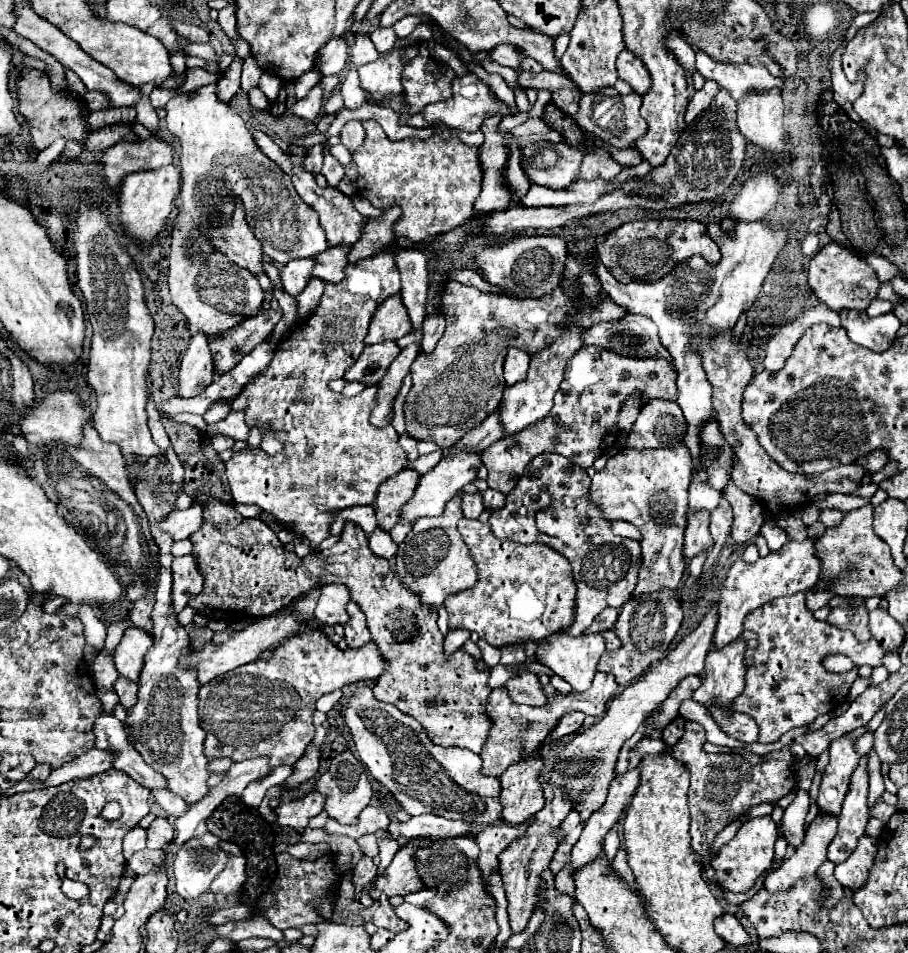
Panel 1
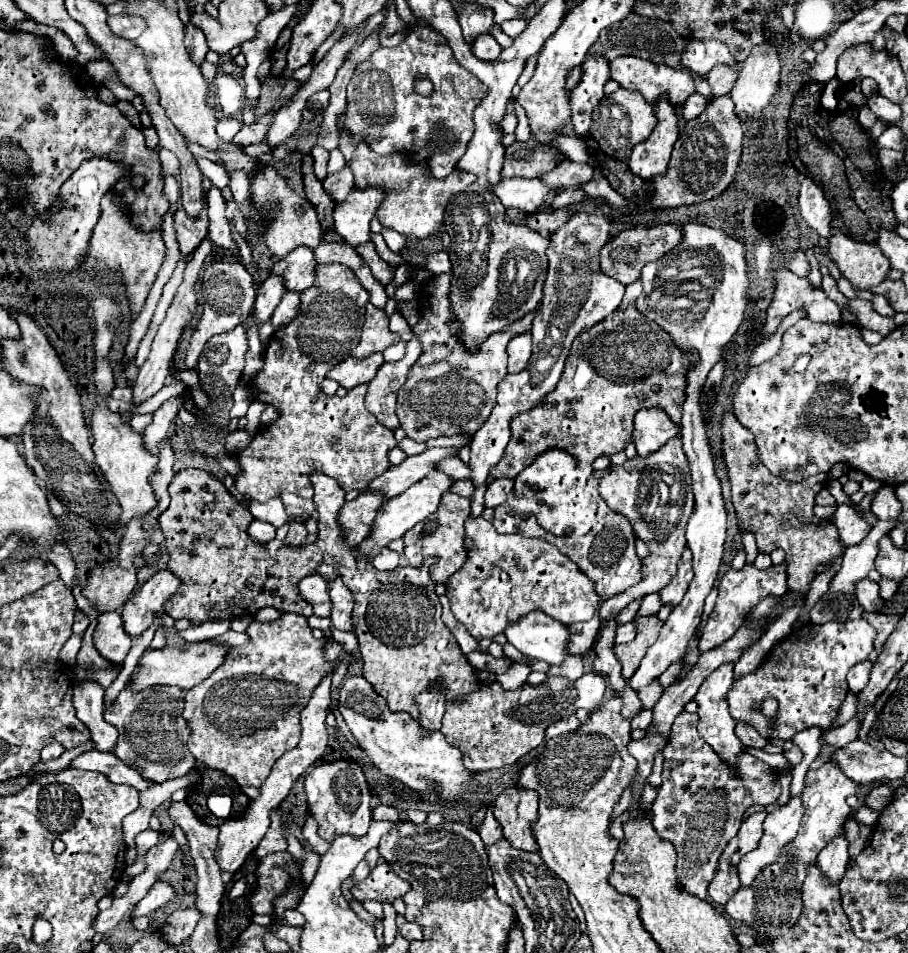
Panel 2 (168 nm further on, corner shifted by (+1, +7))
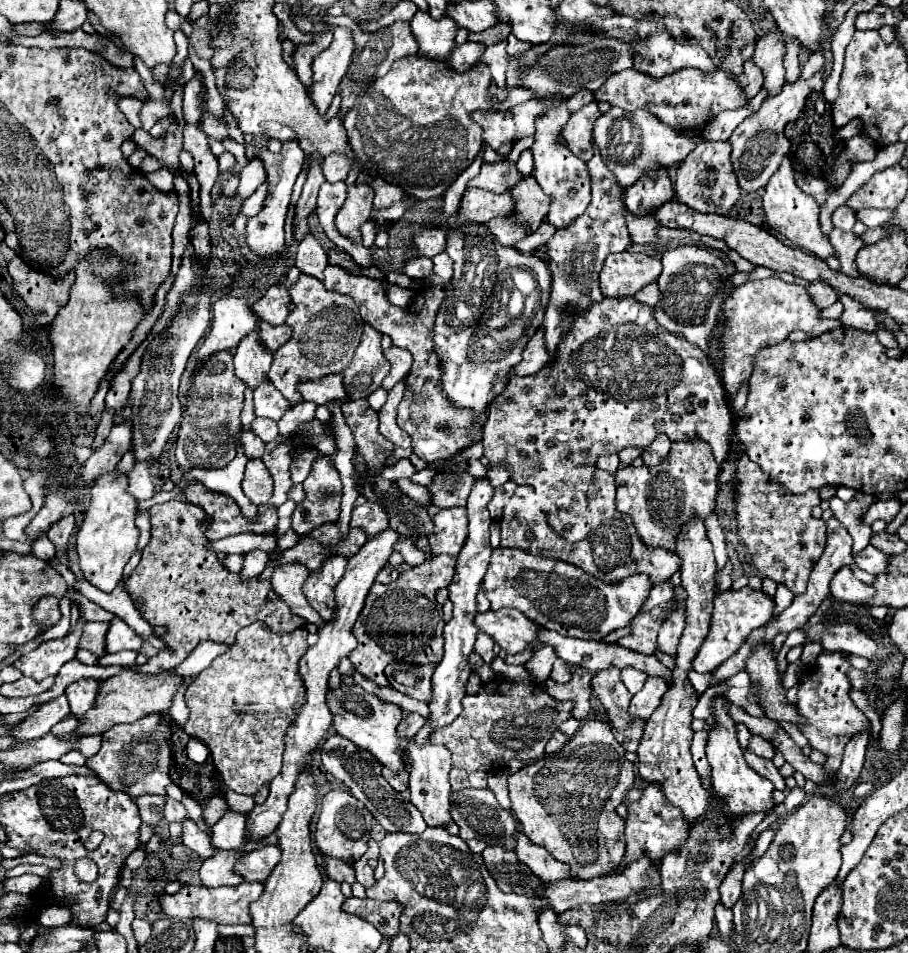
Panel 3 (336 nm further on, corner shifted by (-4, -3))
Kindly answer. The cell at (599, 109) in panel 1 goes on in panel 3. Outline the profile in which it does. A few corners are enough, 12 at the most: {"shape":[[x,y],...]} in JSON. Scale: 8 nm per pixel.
{"shape":[[612,107],[594,139],[622,187],[694,151],[650,111]]}

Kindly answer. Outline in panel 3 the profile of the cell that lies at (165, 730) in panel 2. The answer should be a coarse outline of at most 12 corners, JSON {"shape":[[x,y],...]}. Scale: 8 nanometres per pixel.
{"shape":[[152,713],[102,735],[86,761],[130,797],[166,795],[170,723]]}

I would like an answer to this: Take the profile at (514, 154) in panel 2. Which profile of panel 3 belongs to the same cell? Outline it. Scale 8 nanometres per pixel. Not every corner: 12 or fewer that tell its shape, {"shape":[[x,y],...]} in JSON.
{"shape":[[484,163],[468,187],[504,193],[522,181],[516,165]]}

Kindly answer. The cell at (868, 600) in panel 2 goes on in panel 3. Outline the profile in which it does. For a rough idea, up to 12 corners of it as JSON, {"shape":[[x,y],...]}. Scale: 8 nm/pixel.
{"shape":[[842,567],[830,581],[830,593],[838,601],[860,603],[874,589],[858,581],[852,567]]}

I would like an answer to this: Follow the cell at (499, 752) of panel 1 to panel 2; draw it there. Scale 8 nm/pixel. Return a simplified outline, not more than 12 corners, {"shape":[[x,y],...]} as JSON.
{"shape":[[607,679],[481,685],[441,733],[471,771],[509,767],[599,707]]}

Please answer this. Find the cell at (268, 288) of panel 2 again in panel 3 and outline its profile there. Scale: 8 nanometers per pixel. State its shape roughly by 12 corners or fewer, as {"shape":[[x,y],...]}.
{"shape":[[252,331],[236,349],[234,375],[256,389],[272,353]]}

